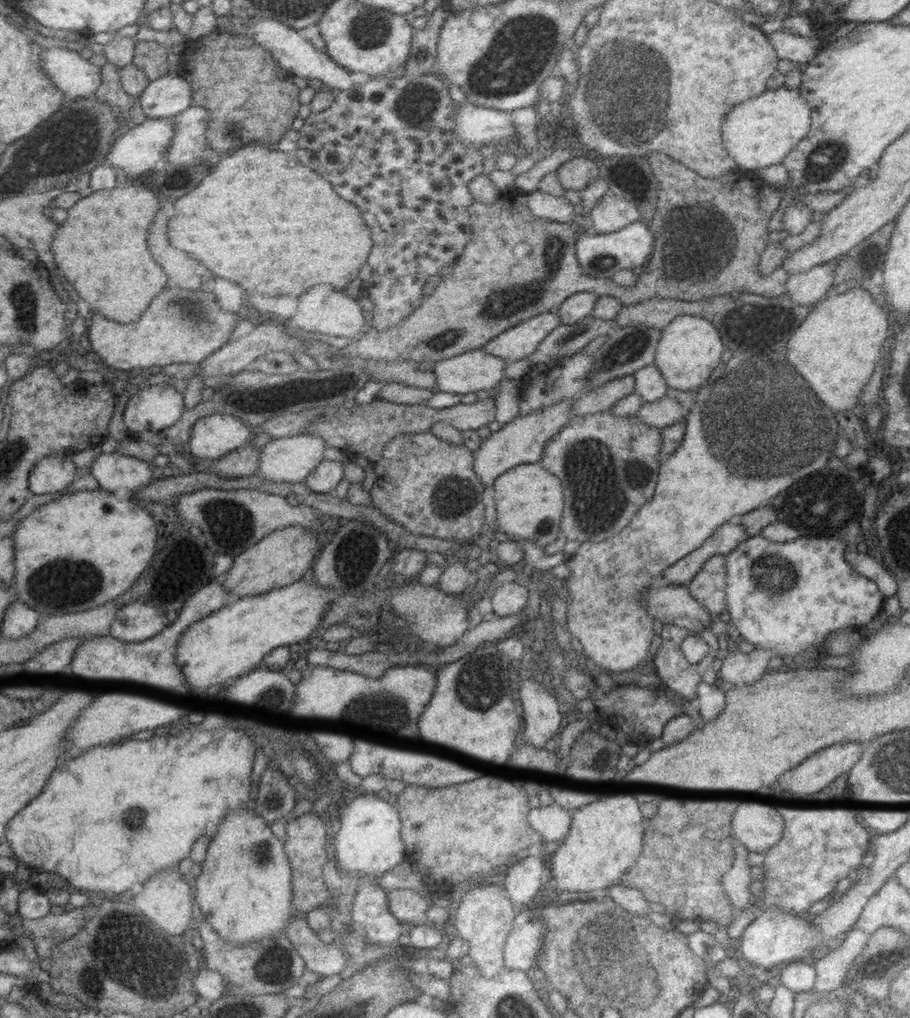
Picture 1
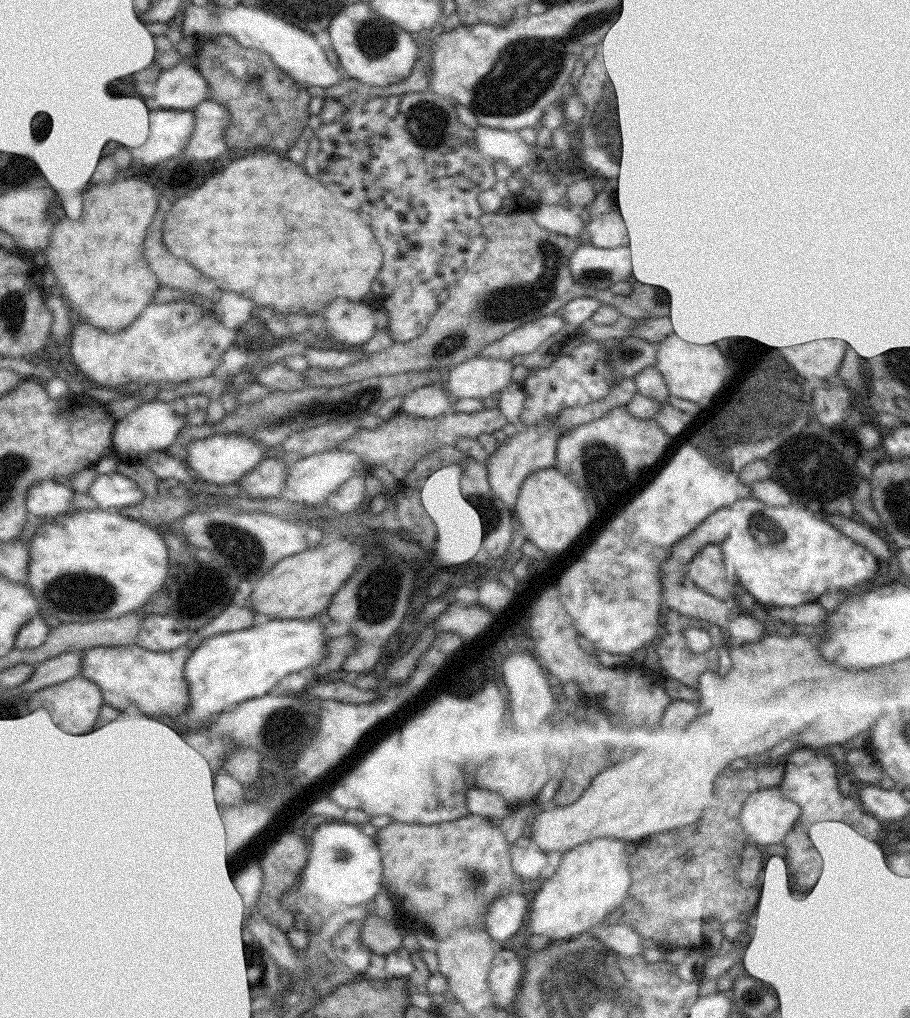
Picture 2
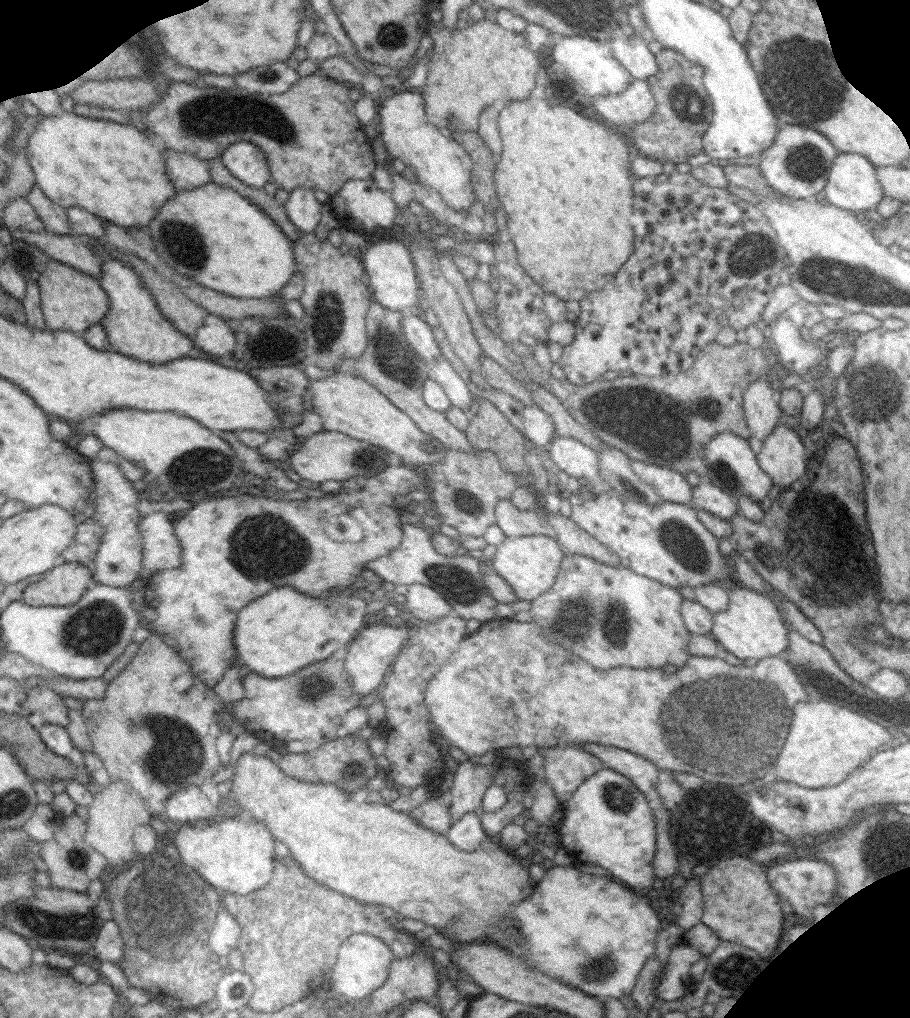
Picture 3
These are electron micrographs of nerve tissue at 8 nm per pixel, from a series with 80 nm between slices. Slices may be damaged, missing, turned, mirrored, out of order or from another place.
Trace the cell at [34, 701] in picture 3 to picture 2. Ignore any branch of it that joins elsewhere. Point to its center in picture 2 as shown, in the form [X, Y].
[382, 937]

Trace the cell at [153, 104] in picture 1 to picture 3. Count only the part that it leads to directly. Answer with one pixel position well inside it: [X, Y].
[635, 57]

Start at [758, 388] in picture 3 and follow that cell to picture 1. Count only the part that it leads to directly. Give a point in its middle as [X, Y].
[558, 209]

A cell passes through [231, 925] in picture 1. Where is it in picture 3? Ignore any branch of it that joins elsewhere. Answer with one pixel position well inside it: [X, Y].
[27, 544]

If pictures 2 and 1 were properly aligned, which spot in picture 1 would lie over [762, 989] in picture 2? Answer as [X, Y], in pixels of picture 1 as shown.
[760, 1003]

